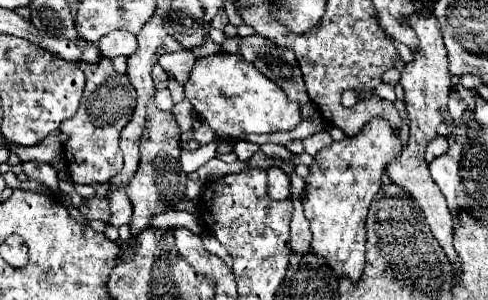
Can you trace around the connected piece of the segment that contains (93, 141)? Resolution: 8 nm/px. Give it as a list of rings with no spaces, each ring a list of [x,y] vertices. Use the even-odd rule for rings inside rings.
[[[101,57],[97,63],[79,63],[83,69],[87,83],[81,99],[81,107],[75,117],[61,123],[61,133],[67,135],[63,143],[65,163],[73,179],[73,165],[81,165],[79,173],[75,173],[75,181],[83,185],[105,183],[113,173],[121,171],[121,149],[119,149],[119,133],[129,123],[129,117],[135,109],[135,89],[127,75],[115,71],[109,57]]]

